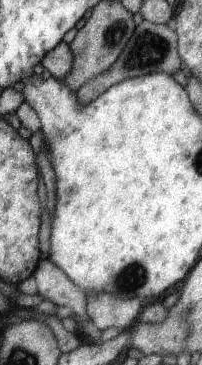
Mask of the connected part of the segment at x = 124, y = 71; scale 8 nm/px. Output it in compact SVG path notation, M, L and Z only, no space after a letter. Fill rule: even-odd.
M144 19L136 28L132 38L128 40L126 48L120 52L120 56L116 58L116 62L98 78L92 78L88 82L84 82L77 90L78 101L82 106L86 106L88 102L96 100L100 94L104 94L108 88L130 78L146 76L154 72L168 72L174 74L182 68L182 59L178 54L178 34L167 24L154 24Z

